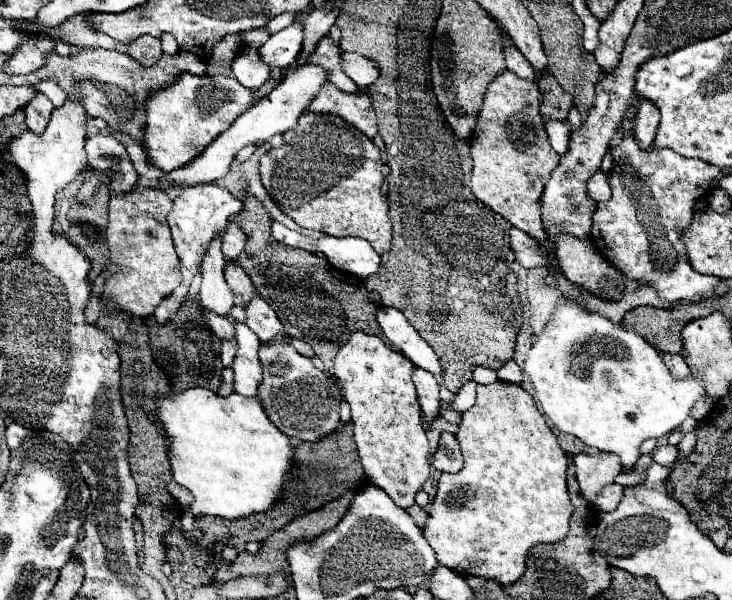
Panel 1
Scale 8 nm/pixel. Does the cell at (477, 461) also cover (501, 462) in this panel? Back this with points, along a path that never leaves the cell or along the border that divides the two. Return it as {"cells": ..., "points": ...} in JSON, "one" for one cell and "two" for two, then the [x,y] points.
{"cells":"one","points":[[489,459]]}

